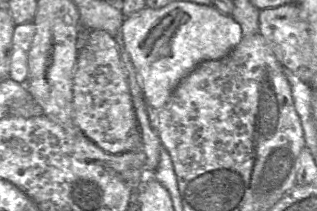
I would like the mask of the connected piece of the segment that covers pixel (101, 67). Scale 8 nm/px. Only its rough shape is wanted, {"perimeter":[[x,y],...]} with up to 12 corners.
{"perimeter":[[79,31],[75,124],[104,152],[142,149],[118,44]]}

